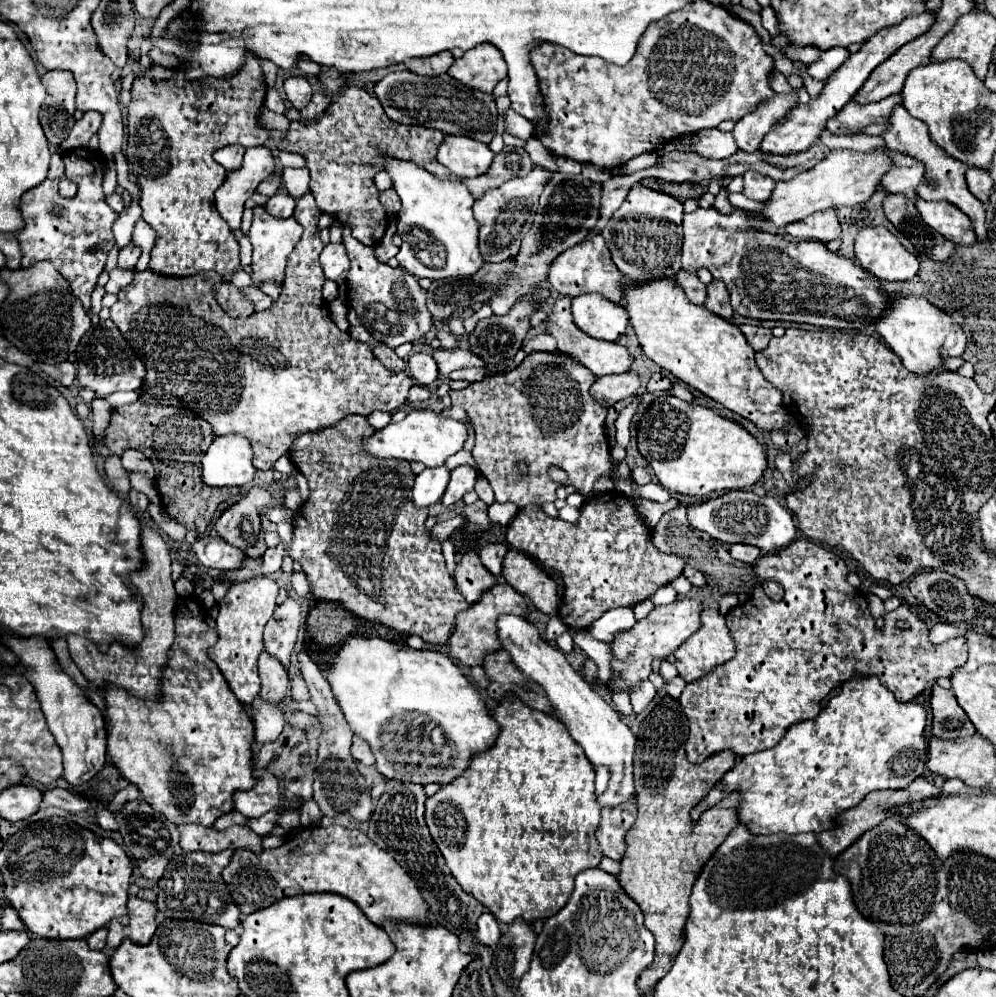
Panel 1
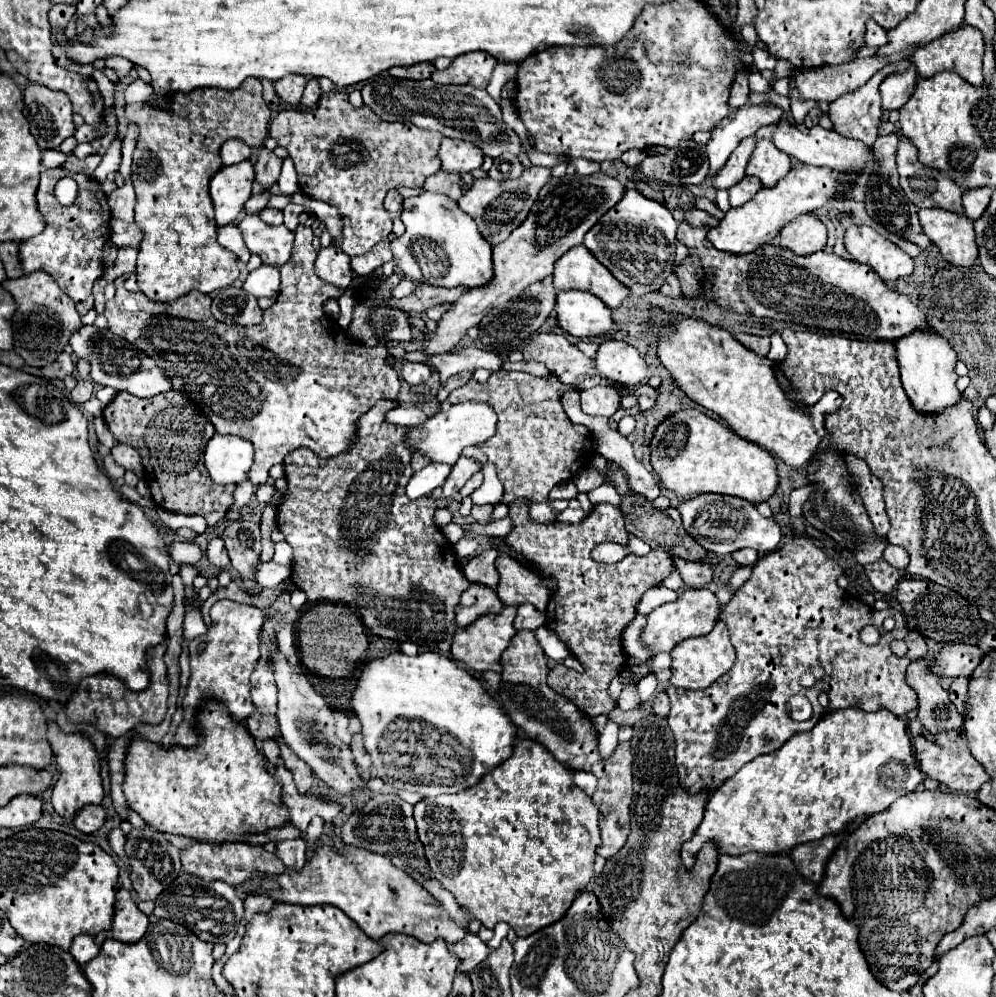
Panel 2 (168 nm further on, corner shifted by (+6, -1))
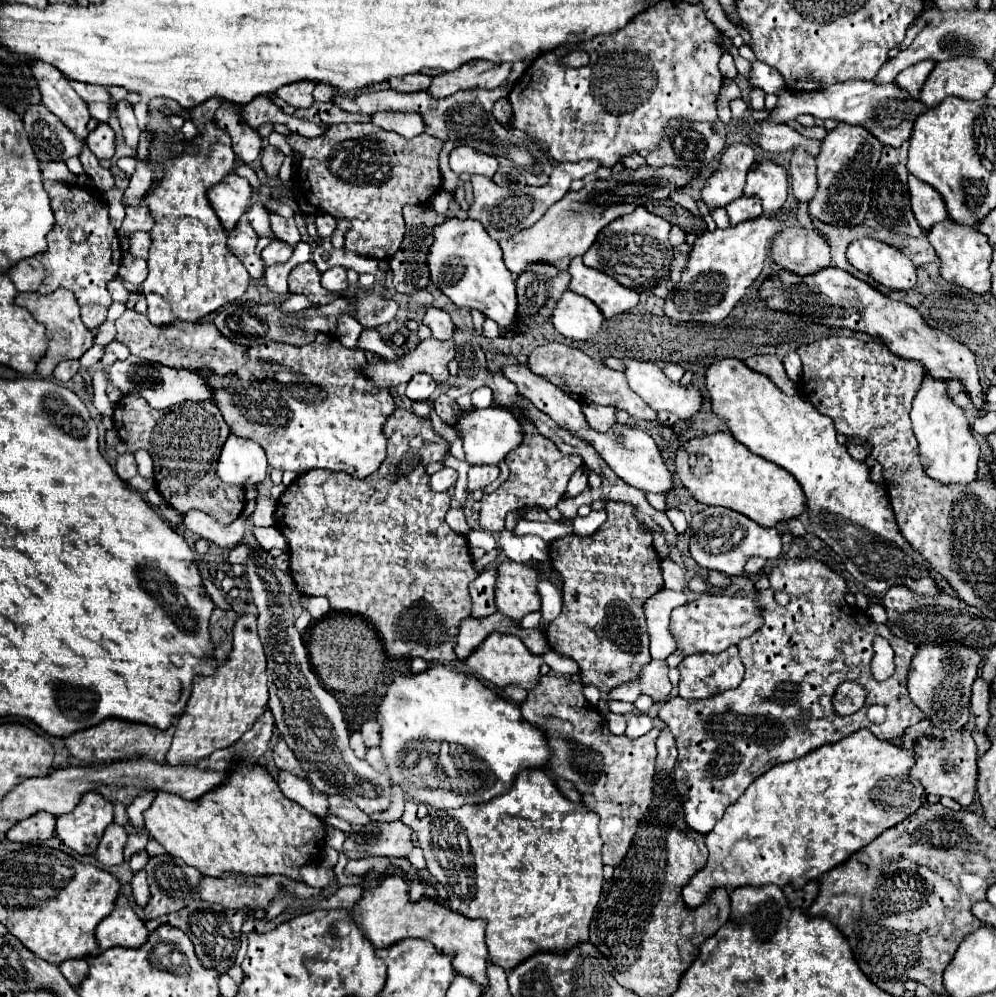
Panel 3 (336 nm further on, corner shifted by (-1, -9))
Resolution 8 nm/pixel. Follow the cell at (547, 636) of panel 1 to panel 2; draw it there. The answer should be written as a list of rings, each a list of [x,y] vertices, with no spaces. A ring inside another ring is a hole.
[[[505,605],[499,615],[481,615],[469,627],[457,627],[453,645],[451,645],[451,655],[455,657],[455,661],[465,669],[499,673],[501,671],[501,665],[499,665],[501,653],[509,647],[509,641],[517,635],[517,629],[513,627],[515,615],[517,615],[517,605]]]

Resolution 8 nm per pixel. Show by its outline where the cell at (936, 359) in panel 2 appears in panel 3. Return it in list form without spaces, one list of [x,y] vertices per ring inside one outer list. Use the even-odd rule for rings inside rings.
[[[926,375],[914,405],[912,405],[912,429],[920,443],[920,459],[926,475],[942,485],[966,485],[976,479],[978,461],[980,461],[980,447],[976,437],[970,431],[970,425],[964,417],[964,411],[946,397],[946,381],[938,381]]]

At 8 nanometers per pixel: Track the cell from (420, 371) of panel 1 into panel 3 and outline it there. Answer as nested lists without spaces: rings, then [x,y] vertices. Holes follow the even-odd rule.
[[[418,373],[406,385],[406,397],[412,401],[426,401],[434,393],[434,389],[436,389],[436,381],[426,373]]]

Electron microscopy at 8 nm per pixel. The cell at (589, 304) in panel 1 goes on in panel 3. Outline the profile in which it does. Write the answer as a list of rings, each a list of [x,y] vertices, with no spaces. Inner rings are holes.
[[[564,291],[552,311],[550,321],[564,337],[572,341],[584,341],[600,331],[604,317],[598,313],[598,307],[590,303],[590,299],[572,291]]]

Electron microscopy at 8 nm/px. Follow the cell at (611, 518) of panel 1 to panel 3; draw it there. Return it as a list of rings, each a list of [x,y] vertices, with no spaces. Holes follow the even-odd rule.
[[[606,501],[608,521],[590,537],[566,535],[550,543],[550,557],[554,567],[562,573],[562,613],[546,629],[550,649],[574,659],[582,667],[582,681],[600,689],[601,698],[596,706],[604,716],[609,713],[606,693],[614,687],[638,679],[644,663],[650,663],[650,641],[644,617],[644,601],[658,593],[664,585],[660,573],[660,557],[652,547],[652,533],[636,519],[636,509],[630,503]]]

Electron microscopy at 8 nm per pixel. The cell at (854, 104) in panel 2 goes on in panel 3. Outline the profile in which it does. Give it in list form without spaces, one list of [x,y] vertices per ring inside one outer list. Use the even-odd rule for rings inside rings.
[[[840,123],[834,131],[830,131],[822,141],[822,151],[816,157],[818,191],[808,203],[810,217],[836,227],[862,225],[870,207],[872,175],[874,167],[878,165],[880,151],[882,143],[878,143],[874,135],[864,131],[864,127]]]

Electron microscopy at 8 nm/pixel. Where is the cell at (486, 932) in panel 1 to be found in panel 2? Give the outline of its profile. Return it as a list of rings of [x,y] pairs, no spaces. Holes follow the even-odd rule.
[[[467,933],[459,943],[451,945],[451,951],[461,959],[459,971],[463,973],[469,973],[475,965],[479,965],[491,953],[487,943],[483,943],[475,933]]]

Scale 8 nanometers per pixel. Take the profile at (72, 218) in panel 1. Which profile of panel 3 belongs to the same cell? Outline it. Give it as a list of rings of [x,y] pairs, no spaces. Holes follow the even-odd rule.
[[[44,181],[44,189],[50,197],[56,223],[48,233],[48,251],[42,255],[46,279],[42,281],[38,293],[48,295],[60,287],[70,289],[78,299],[84,325],[88,329],[100,327],[106,321],[108,307],[112,305],[106,283],[118,275],[122,261],[118,231],[110,223],[108,205],[96,191],[68,183]]]

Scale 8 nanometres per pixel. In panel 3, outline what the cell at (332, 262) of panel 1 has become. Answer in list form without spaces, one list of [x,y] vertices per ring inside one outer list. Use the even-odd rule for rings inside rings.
[[[332,267],[326,273],[322,273],[322,287],[330,293],[342,293],[348,289],[348,277],[344,267]]]

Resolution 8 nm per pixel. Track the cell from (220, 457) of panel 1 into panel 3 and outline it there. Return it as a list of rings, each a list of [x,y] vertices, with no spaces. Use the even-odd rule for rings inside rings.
[[[230,435],[220,453],[218,477],[224,483],[246,487],[262,483],[266,475],[268,461],[264,449],[250,439]]]

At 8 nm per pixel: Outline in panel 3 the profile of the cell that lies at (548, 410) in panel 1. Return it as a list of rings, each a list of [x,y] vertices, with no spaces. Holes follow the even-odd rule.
[[[510,409],[510,411],[520,417],[526,435],[524,435],[524,443],[506,455],[506,465],[510,469],[508,481],[504,481],[494,493],[484,495],[482,499],[480,527],[490,533],[500,533],[504,529],[504,519],[510,511],[520,511],[524,507],[540,507],[540,509],[556,507],[556,503],[566,493],[566,485],[572,473],[582,465],[582,457],[564,455],[550,439],[542,437],[538,429],[524,419],[520,409]]]

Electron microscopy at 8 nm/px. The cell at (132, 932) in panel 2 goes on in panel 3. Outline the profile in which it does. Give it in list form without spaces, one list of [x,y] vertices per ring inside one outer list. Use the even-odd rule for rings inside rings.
[[[116,907],[96,927],[96,941],[98,941],[100,949],[110,949],[110,947],[116,947],[116,945],[122,945],[122,947],[140,947],[142,943],[146,943],[146,939],[148,939],[148,929],[138,919],[138,915],[132,911],[132,907]]]

